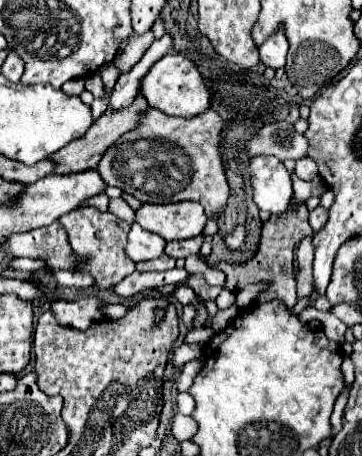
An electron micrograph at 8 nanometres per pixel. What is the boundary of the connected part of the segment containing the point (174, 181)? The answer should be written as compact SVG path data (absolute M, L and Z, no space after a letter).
M147 109L141 113L137 127L121 135L121 141L113 143L103 153L97 169L107 185L131 193L141 203L197 201L207 215L223 215L229 185L219 155L219 137L223 131L221 121L223 119L213 109L189 119Z

